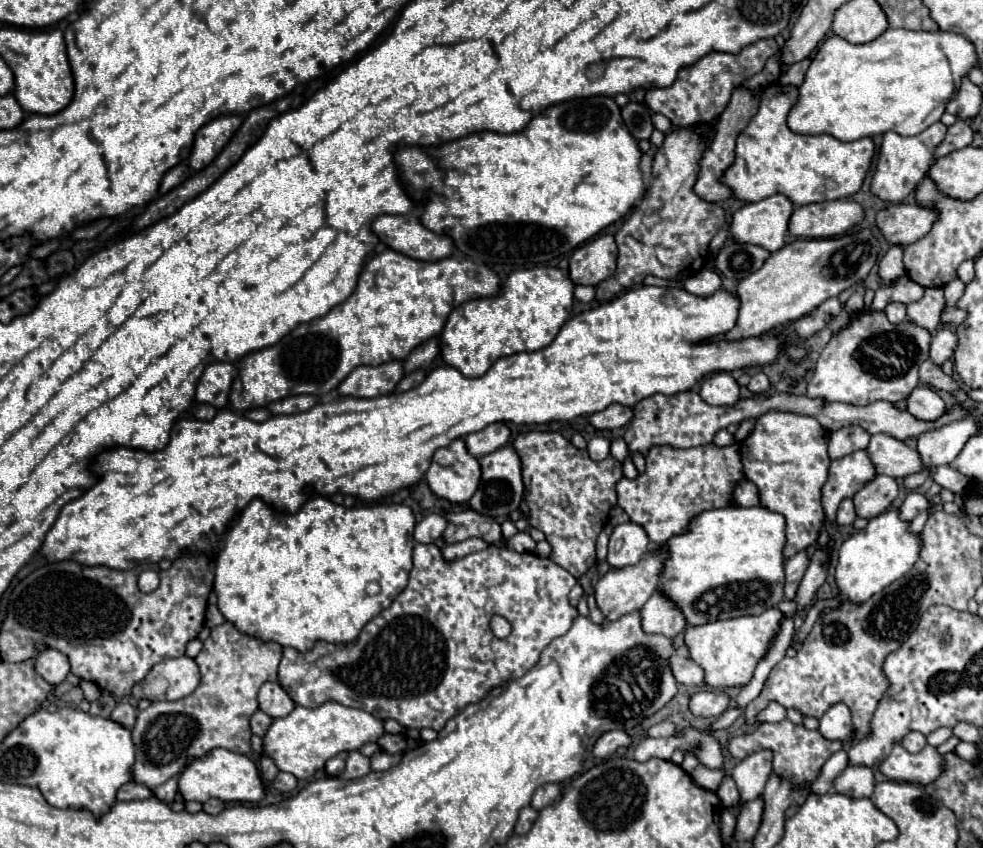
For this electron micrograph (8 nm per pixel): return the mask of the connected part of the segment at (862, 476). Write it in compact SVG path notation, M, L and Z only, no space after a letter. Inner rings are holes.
M855 451L843 459L831 461L829 479L823 487L823 511L827 521L835 521L837 507L843 499L853 497L867 481L875 477L875 469L869 461L867 451Z

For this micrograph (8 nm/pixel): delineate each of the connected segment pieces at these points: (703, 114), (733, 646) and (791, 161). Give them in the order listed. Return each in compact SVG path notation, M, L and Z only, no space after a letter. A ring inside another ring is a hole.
M763 39L759 43L753 43L751 47L745 47L739 55L717 53L717 51L707 53L697 63L683 67L677 73L677 79L671 87L649 89L645 93L645 103L649 105L651 111L665 115L673 123L673 127L677 125L679 129L693 127L695 123L713 121L715 115L719 115L719 111L723 111L723 107L729 103L735 83L743 83L745 79L757 75L765 67L765 61L777 51L779 51L779 47L777 47L775 39Z
M773 607L763 611L761 615L715 621L699 627L687 627L685 645L689 649L689 657L705 671L705 685L719 687L719 689L747 685L757 663L767 653L769 641L779 631L781 617L783 613L777 607Z
M773 83L759 91L759 111L737 137L735 161L719 177L735 199L751 203L781 193L795 207L855 195L871 167L875 145L869 137L843 143L831 135L797 135L787 127L787 113L797 99L797 87Z

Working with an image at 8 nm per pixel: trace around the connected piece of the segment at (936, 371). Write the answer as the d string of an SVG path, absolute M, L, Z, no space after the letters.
M929 359L927 361L923 361L923 365L921 365L921 375L919 375L919 379L921 379L921 383L929 383L929 385L933 385L935 389L943 389L943 391L961 391L961 389L965 389L967 391L967 387L963 387L963 385L959 385L951 375L945 375L939 367L935 367Z

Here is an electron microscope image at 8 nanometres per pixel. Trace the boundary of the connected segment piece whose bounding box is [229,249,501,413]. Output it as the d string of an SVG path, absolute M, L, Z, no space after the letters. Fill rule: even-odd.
M385 249L365 265L365 269L359 275L359 283L355 291L349 295L349 299L335 305L327 315L295 327L293 333L285 335L277 345L255 351L237 363L239 375L231 385L229 407L237 413L247 413L251 409L265 407L273 401L289 397L293 393L327 397L339 387L339 383L355 367L381 365L387 361L403 361L417 345L435 337L443 329L447 315L455 307L471 299L495 297L499 295L499 291L501 291L501 279L487 265L477 265L469 259L455 257L455 255L445 257L441 261L417 261L393 249Z

